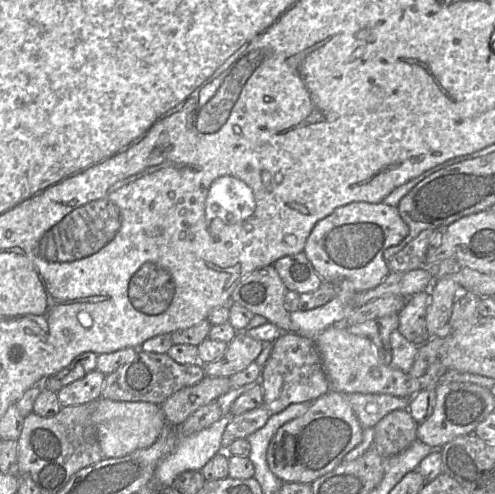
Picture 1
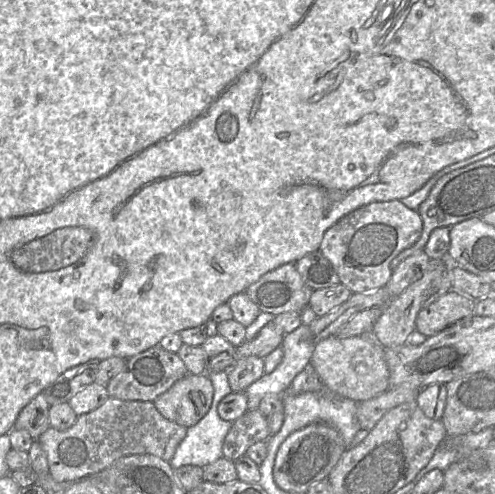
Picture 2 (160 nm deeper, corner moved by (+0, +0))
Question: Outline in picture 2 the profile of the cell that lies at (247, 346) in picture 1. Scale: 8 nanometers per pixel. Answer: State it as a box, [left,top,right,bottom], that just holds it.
[235,320,284,359]

